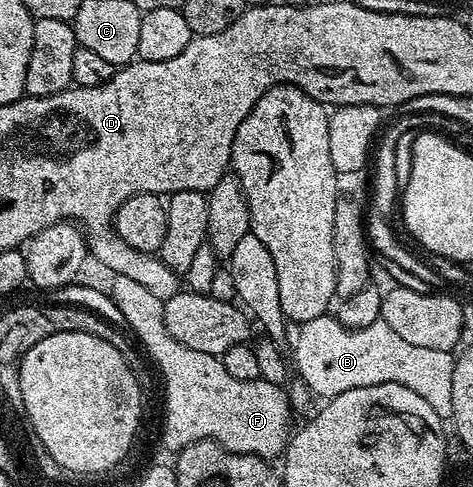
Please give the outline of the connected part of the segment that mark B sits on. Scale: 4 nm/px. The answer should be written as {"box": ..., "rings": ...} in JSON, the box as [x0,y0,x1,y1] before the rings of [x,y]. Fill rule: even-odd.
{"box":[291,314,455,421],"rings":[[[325,314],[323,316],[317,316],[315,319],[302,322],[298,329],[300,330],[298,331],[297,337],[295,339],[295,347],[293,349],[293,357],[291,353],[291,359],[296,374],[297,371],[299,373],[298,378],[304,384],[306,384],[306,386],[308,386],[309,390],[314,396],[319,397],[319,395],[321,395],[321,398],[328,399],[334,397],[337,394],[342,394],[343,391],[354,390],[355,387],[378,386],[379,383],[397,383],[399,386],[409,387],[411,391],[427,400],[427,403],[429,403],[431,407],[434,408],[435,413],[439,415],[443,421],[447,421],[452,418],[453,408],[451,407],[451,382],[452,376],[454,375],[455,357],[451,351],[436,351],[430,349],[429,347],[412,346],[411,343],[406,343],[403,339],[400,339],[399,335],[395,335],[395,333],[391,331],[390,327],[388,327],[388,325],[386,325],[385,321],[383,320],[378,320],[375,323],[369,325],[369,327],[351,330],[342,326],[342,324],[340,324],[338,319],[336,319],[334,316]]]}

